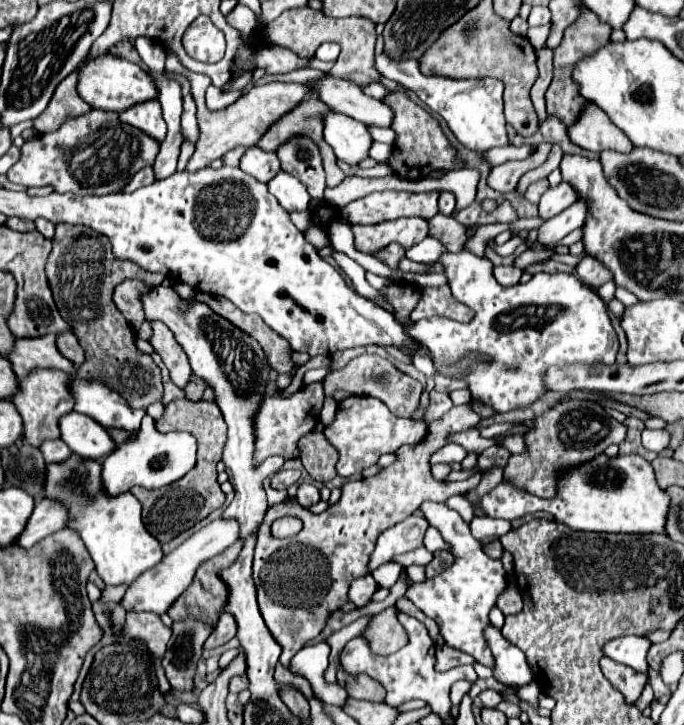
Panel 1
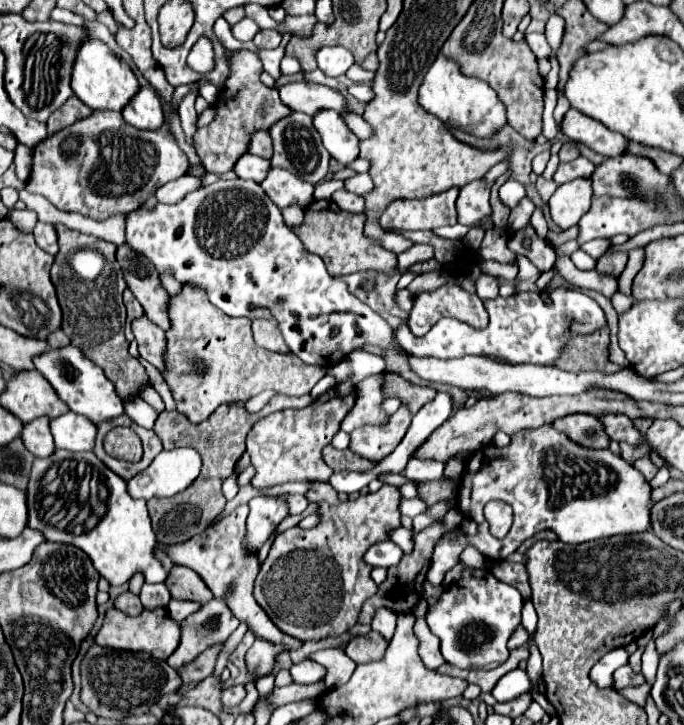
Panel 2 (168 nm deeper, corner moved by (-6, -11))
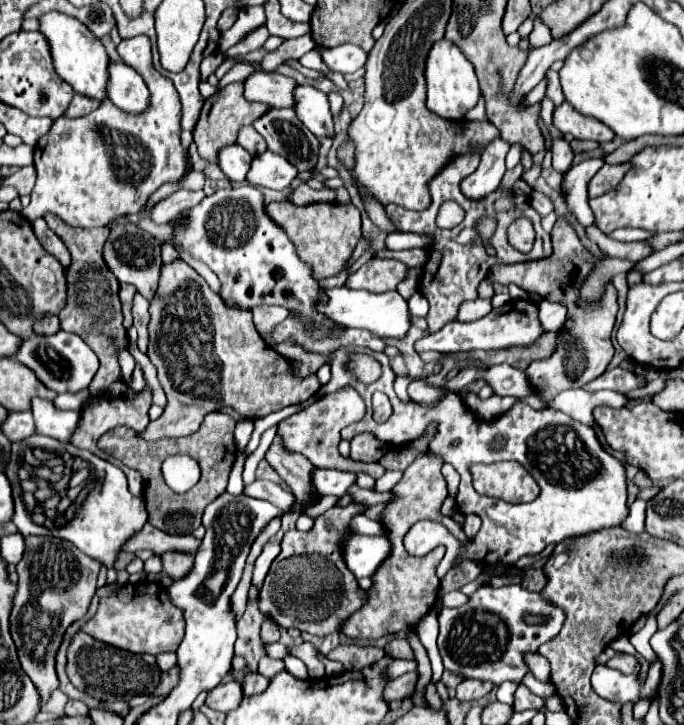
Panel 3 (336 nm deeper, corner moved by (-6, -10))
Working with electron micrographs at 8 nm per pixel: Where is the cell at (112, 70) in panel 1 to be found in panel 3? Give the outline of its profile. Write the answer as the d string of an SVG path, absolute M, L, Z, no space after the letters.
M45 13L39 19L41 19L41 31L51 45L53 63L59 77L63 77L75 89L75 93L103 101L107 97L107 83L109 83L109 55L103 43L83 23L63 13Z

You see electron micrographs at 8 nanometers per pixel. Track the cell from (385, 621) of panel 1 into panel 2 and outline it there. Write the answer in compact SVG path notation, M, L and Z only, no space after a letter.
M367 632L363 636L355 636L349 640L345 654L355 662L355 664L365 664L373 660L381 660L387 648L387 640L379 636L379 632Z

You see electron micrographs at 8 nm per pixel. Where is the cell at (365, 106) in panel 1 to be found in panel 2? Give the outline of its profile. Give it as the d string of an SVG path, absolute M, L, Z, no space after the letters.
M301 80L301 82L287 82L277 90L281 94L283 104L287 104L293 112L303 112L309 116L315 116L323 108L337 110L339 114L347 112L345 98L329 86Z

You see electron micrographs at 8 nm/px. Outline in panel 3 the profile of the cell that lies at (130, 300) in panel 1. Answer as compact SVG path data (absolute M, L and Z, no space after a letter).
M121 285L119 289L119 299L121 299L121 305L123 305L123 315L125 315L125 321L123 325L131 327L133 325L133 317L131 317L131 303L133 303L133 295L135 295L135 287L131 285Z

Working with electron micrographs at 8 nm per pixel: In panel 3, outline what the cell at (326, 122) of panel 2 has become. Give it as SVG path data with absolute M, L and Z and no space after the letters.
M299 85L299 91L295 91L295 95L299 95L299 107L295 107L295 111L299 119L311 129L311 133L317 137L333 139L335 127L327 95L309 85Z

